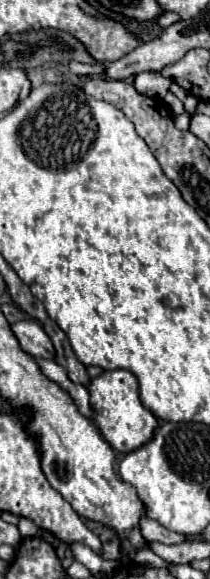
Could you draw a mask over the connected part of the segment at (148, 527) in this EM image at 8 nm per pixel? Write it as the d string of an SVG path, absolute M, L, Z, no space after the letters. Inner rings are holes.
M142 517L142 519L140 519L140 523L138 523L138 527L140 527L142 537L144 537L144 539L148 539L148 541L160 541L160 543L166 543L166 545L188 541L188 537L184 537L184 535L180 535L180 533L170 531L170 529L162 527L160 523L156 523L156 521L152 521L152 519L148 519L148 517Z

